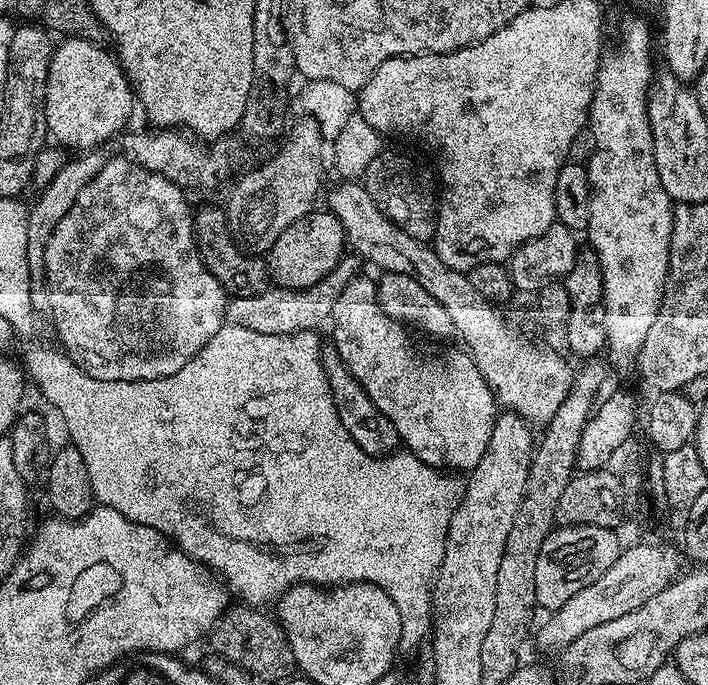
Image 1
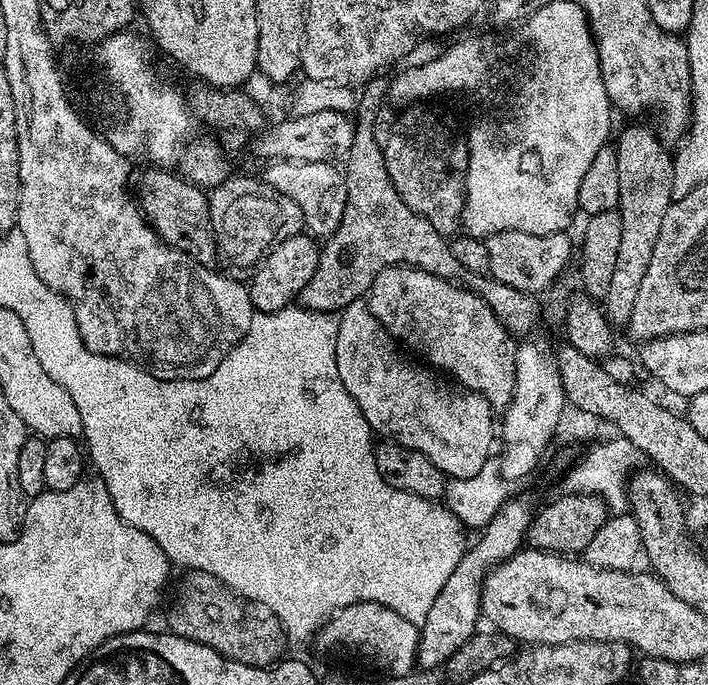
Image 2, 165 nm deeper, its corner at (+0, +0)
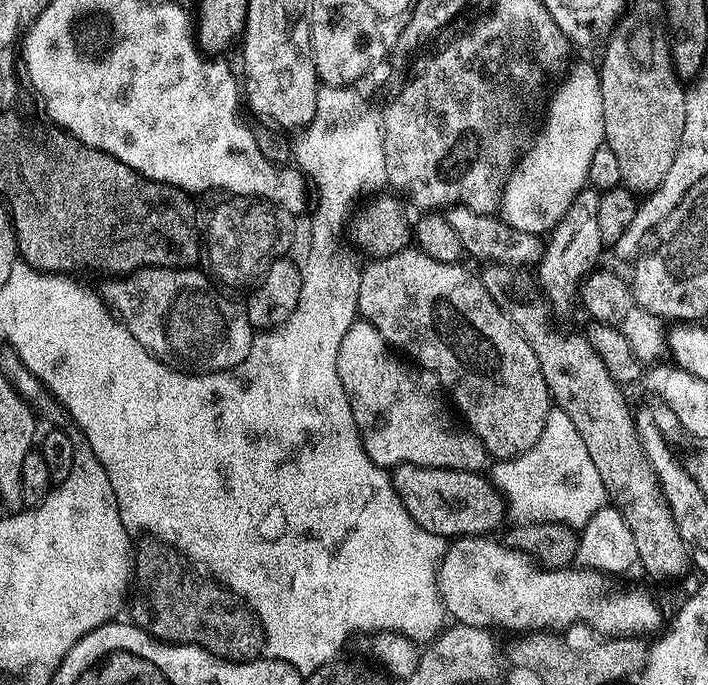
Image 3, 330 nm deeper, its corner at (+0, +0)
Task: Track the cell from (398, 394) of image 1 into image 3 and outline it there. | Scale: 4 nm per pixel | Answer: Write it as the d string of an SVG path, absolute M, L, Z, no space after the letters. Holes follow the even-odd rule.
M357 319L342 340L342 347L338 350L338 374L350 398L366 454L370 454L373 462L385 470L395 470L400 464L413 464L427 468L453 468L460 472L460 432L465 425L458 422L446 396L436 396L436 392L442 388L440 379L425 368L403 362L408 363L397 355L369 320Z

